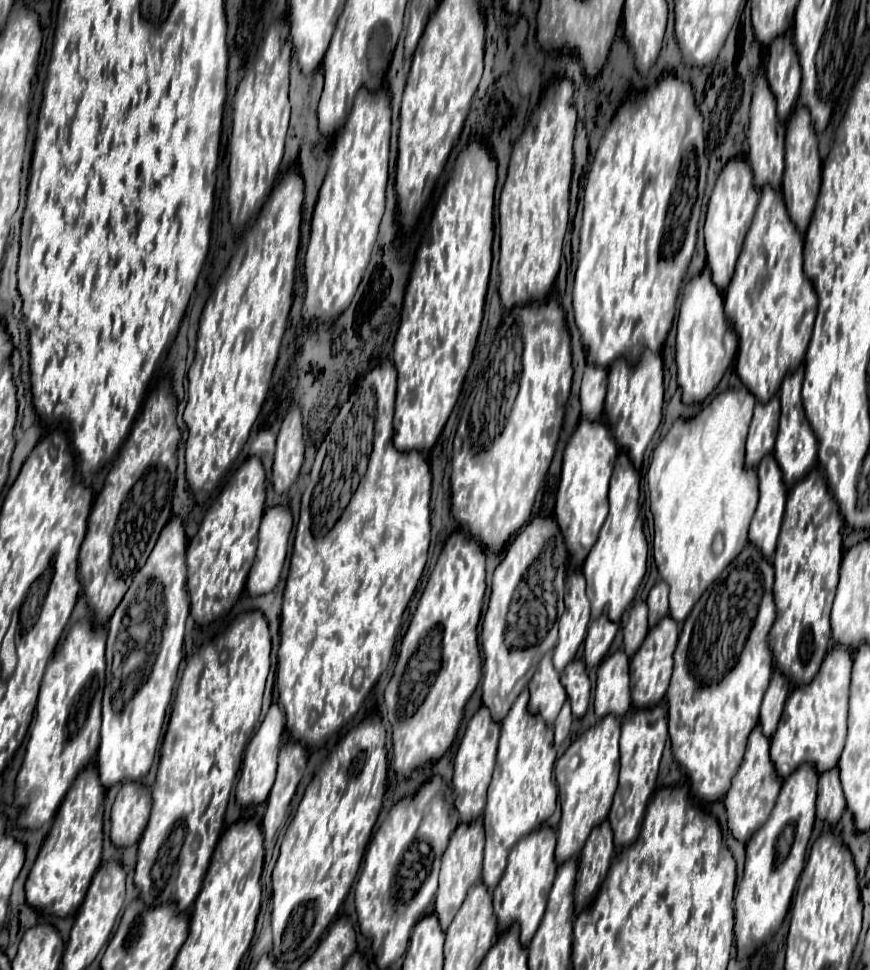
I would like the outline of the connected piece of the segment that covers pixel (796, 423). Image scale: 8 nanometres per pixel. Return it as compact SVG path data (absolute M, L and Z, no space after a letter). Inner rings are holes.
M798 366L792 374L786 374L780 386L780 426L778 426L778 436L776 436L776 446L774 446L774 458L782 470L784 484L790 488L794 486L800 478L808 474L816 460L816 436L812 428L804 420L804 410L802 410L802 398L800 398L800 388L804 380L804 370Z

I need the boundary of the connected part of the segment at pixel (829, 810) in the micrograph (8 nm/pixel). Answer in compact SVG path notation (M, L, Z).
M832 768L818 778L818 800L816 800L816 814L820 820L828 824L838 824L842 812L846 808L846 800L842 794L842 786L838 780L838 770Z

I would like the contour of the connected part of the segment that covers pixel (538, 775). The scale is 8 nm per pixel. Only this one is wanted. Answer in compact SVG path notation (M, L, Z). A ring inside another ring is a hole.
M528 690L520 692L520 698L512 704L512 710L506 714L500 726L500 742L496 754L496 766L492 782L488 786L488 798L484 808L484 830L486 830L486 848L484 848L484 866L482 882L492 892L506 868L506 858L512 846L548 820L556 808L556 784L552 782L552 768L556 762L556 748L552 742L552 726L548 726L538 714L528 710Z

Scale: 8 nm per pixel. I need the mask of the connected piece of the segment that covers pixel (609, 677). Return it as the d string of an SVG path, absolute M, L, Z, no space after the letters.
M620 648L606 656L598 666L594 710L598 718L614 714L622 718L630 710L630 678L628 678L628 656Z

